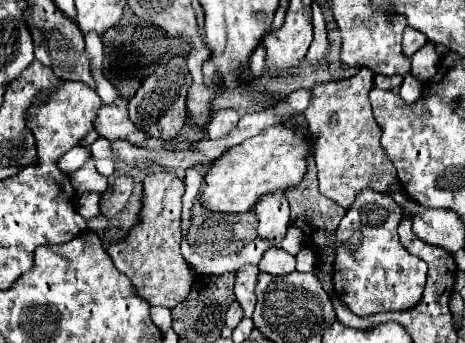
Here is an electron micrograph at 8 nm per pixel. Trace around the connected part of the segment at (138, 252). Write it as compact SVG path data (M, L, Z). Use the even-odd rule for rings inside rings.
M168 172L148 174L144 178L144 208L140 212L140 224L122 242L108 246L108 254L116 268L132 280L138 296L150 302L150 306L174 308L188 296L192 286L192 272L180 254L182 194L182 176Z

